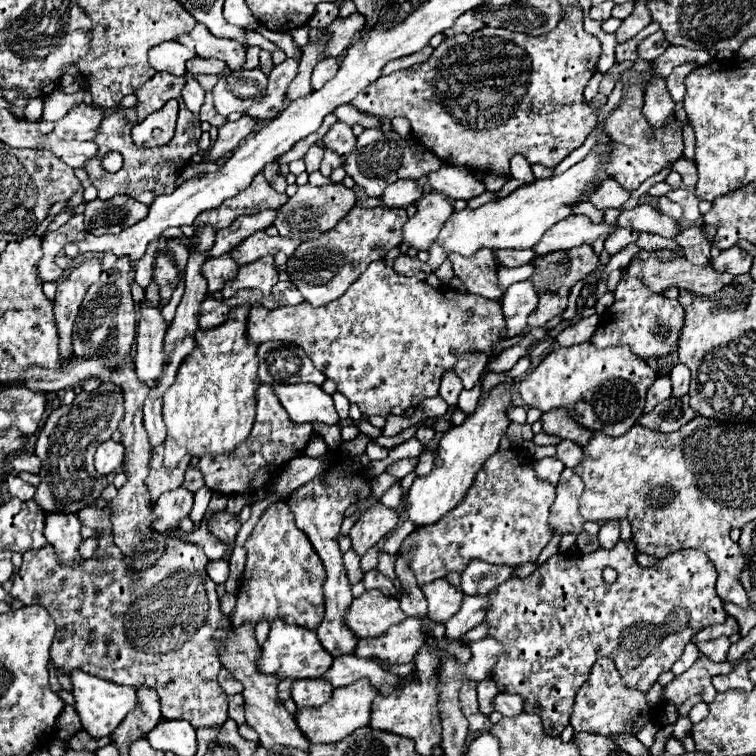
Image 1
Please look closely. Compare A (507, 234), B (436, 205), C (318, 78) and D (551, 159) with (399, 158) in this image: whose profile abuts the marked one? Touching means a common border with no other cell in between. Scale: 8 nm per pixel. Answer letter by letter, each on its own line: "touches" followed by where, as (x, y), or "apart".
A: apart
B: apart
C: apart
D: touches (436, 155)

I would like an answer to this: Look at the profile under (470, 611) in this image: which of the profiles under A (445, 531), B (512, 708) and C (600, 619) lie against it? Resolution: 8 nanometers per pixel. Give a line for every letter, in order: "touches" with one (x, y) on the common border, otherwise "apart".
A: apart
B: apart
C: touches (486, 607)

